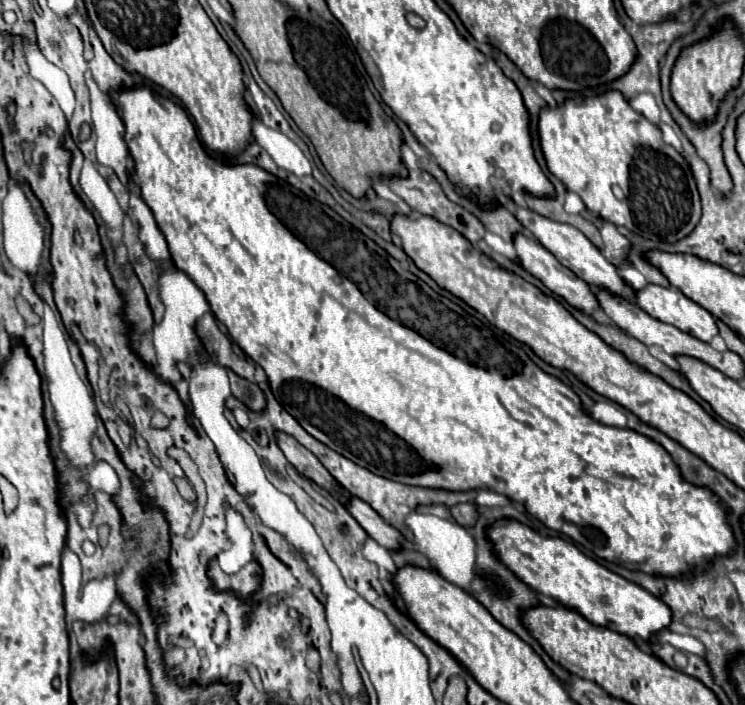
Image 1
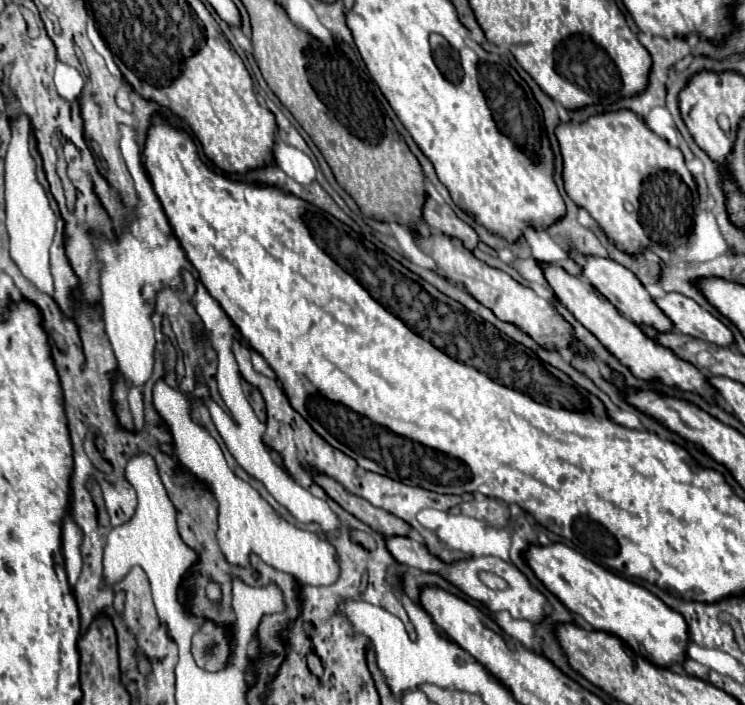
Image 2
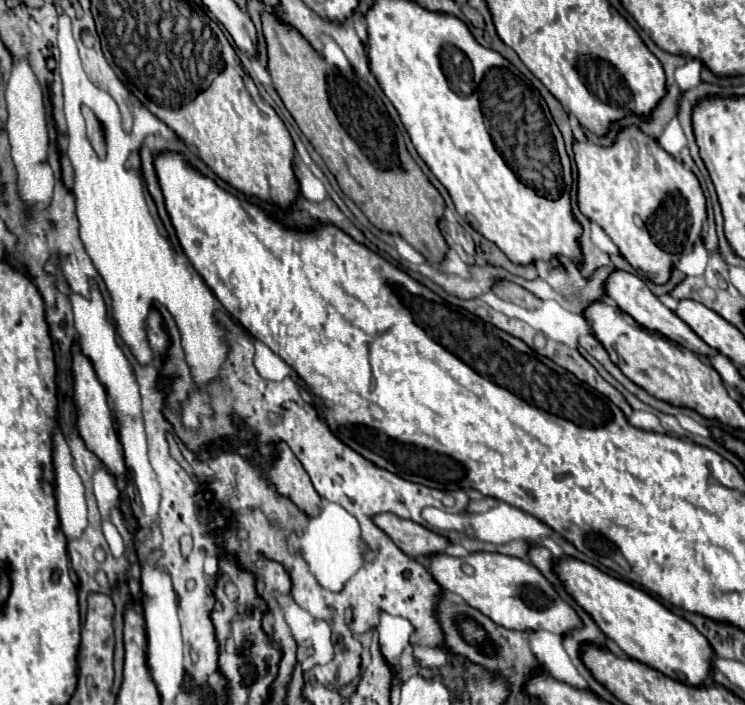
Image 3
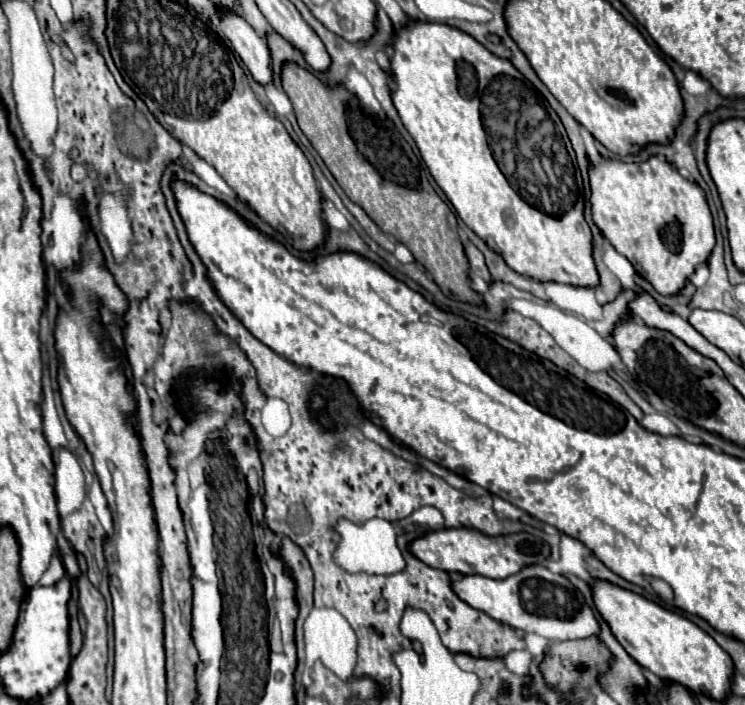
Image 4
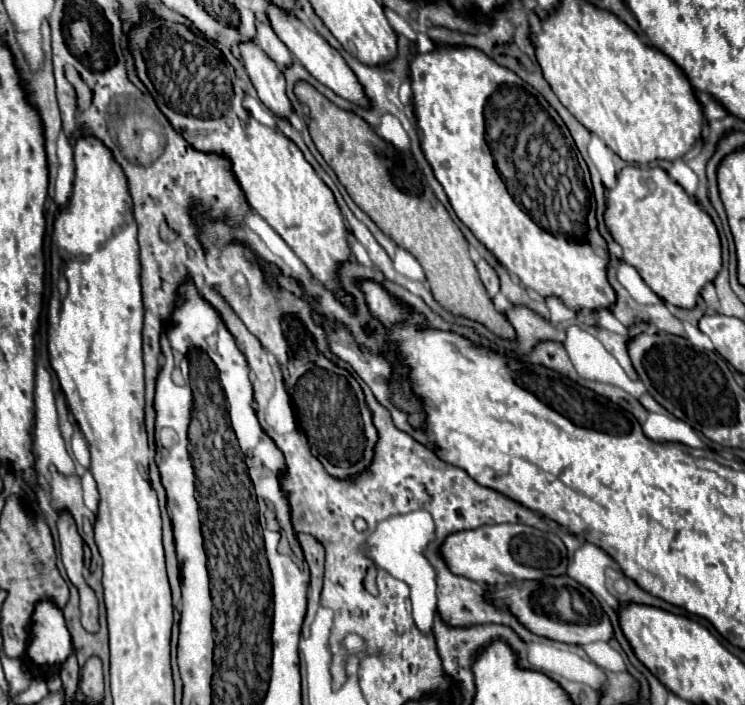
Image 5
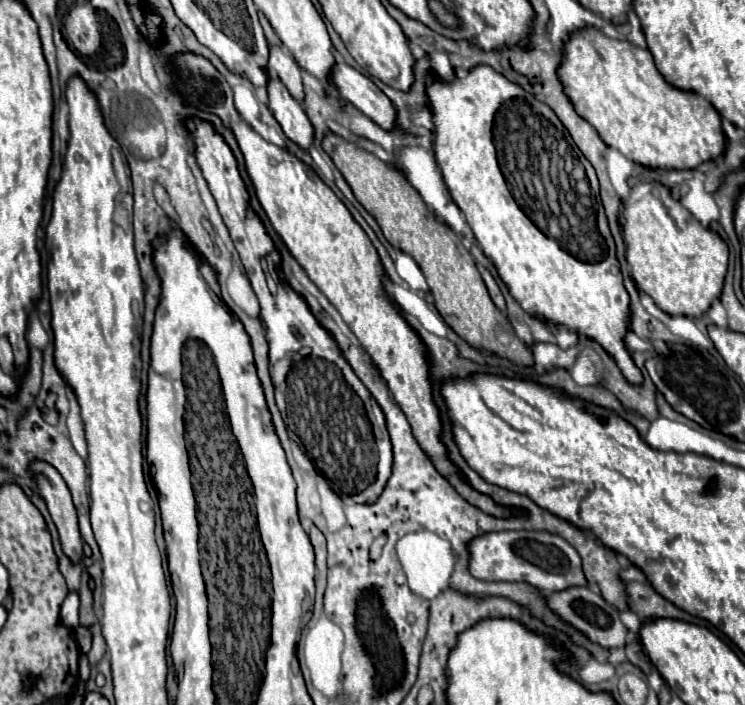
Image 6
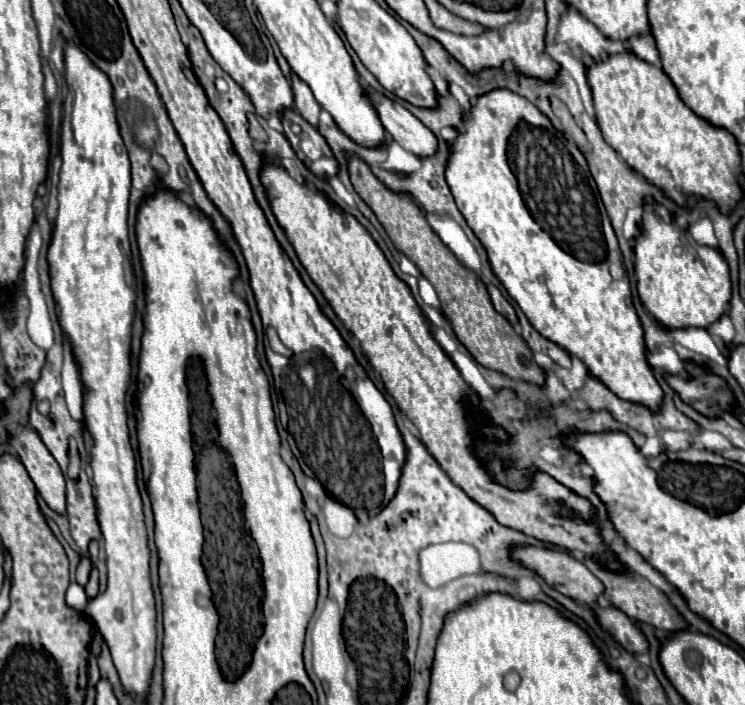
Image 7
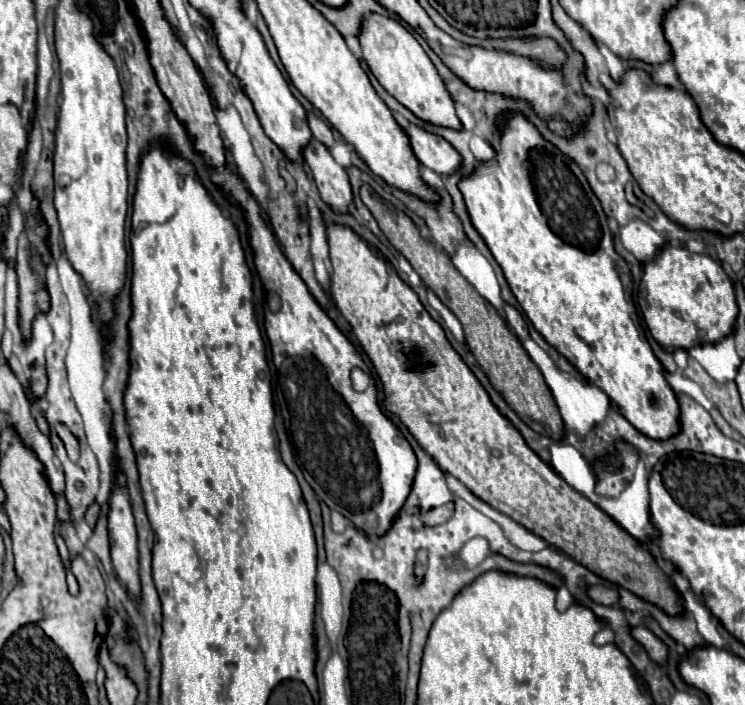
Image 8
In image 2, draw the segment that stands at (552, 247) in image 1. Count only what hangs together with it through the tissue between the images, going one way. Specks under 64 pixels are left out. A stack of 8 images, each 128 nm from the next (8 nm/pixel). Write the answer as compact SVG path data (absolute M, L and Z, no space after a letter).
M572 256L574 262L582 268L582 276L606 298L610 300L620 314L624 314L626 318L630 318L632 322L636 324L644 324L644 326L650 326L650 328L656 328L660 332L668 332L672 330L672 322L662 314L662 310L654 304L652 296L646 292L646 288L640 284L640 280L628 270L624 268L622 264L610 260L610 258L600 258L600 256L584 256L584 260Z

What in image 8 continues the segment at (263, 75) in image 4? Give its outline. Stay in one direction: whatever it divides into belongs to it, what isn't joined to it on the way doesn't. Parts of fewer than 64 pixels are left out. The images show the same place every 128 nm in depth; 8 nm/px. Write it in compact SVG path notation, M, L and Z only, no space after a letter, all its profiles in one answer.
M310 140L302 152L302 158L318 186L322 200L336 212L348 212L348 204L352 202L348 174L332 158L328 148L324 148L324 144L320 144L318 140Z

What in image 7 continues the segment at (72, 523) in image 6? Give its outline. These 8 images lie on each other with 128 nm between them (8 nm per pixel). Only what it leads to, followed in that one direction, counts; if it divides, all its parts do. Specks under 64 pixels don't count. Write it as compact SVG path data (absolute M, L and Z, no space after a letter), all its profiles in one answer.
M24 428L18 436L12 438L12 444L16 448L20 462L28 470L38 494L54 512L64 516L64 508L66 508L64 474L58 462L42 444L40 436L32 428Z

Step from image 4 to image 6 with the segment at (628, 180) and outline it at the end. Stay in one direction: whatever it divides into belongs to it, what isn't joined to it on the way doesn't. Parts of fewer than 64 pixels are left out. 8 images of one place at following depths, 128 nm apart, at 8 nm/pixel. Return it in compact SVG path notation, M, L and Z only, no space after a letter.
M638 180L630 186L628 198L622 200L622 238L626 242L626 260L632 268L632 278L640 290L654 298L660 310L676 316L700 316L704 314L712 300L720 296L726 268L728 268L728 246L726 242L702 226L682 204L672 198L670 190L654 180Z

